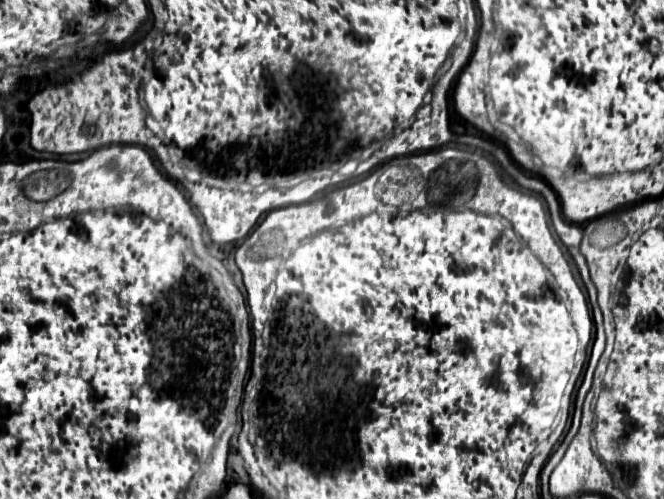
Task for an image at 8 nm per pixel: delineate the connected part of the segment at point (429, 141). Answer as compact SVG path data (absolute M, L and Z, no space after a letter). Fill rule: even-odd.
M454 63L454 67L450 67L450 69L436 81L436 85L434 85L434 89L432 89L432 93L434 93L432 103L430 103L430 105L424 105L422 111L418 111L414 123L408 127L408 129L418 127L416 151L412 149L412 153L418 153L418 151L430 151L430 149L442 147L442 145L447 144L448 141L451 141L452 137L454 137L454 133L450 131L450 121L448 121L448 99L450 99L452 83L454 83L456 77L458 77L458 71L460 71L460 67L458 67L458 63Z

